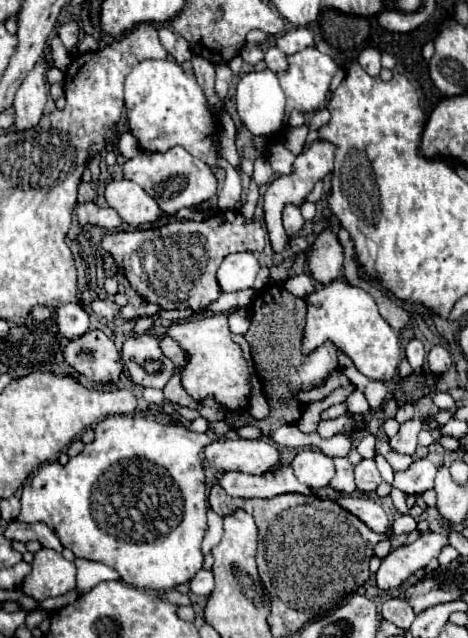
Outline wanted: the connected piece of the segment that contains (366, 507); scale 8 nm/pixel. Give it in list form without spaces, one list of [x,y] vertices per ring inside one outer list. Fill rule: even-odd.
[[[343,495],[335,499],[337,505],[341,505],[345,511],[353,513],[359,517],[367,527],[371,527],[377,533],[385,533],[389,529],[389,519],[379,503],[367,497],[353,497],[353,495]]]

